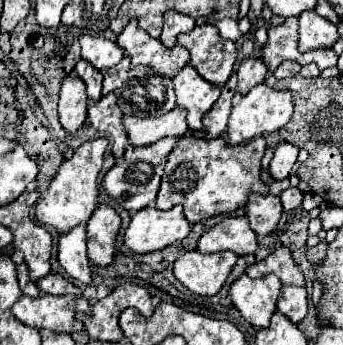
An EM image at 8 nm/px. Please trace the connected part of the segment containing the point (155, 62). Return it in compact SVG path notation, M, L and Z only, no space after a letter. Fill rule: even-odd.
M135 21L125 25L117 37L117 45L131 57L131 65L147 65L163 77L175 77L177 71L189 63L189 51L185 47L175 45L167 49L159 39L141 31Z

